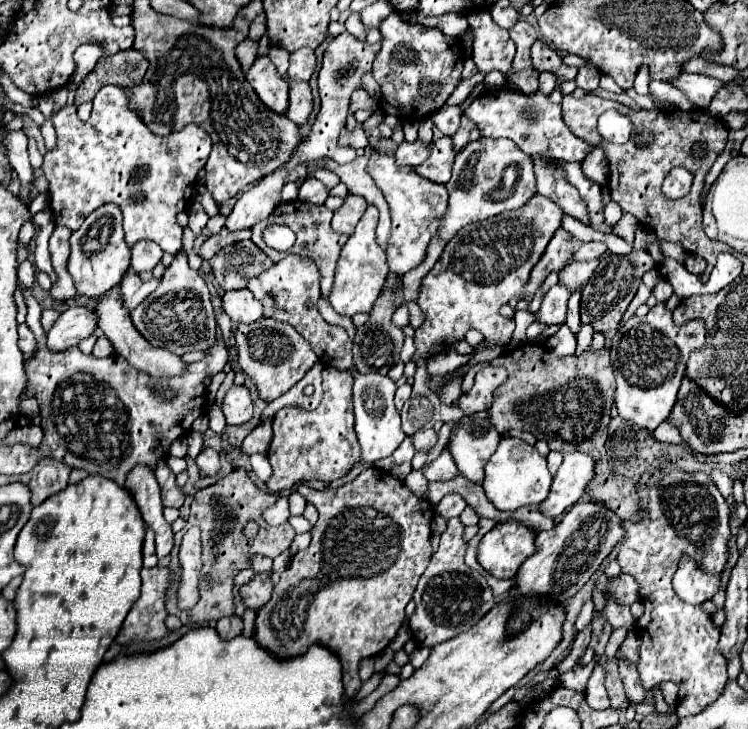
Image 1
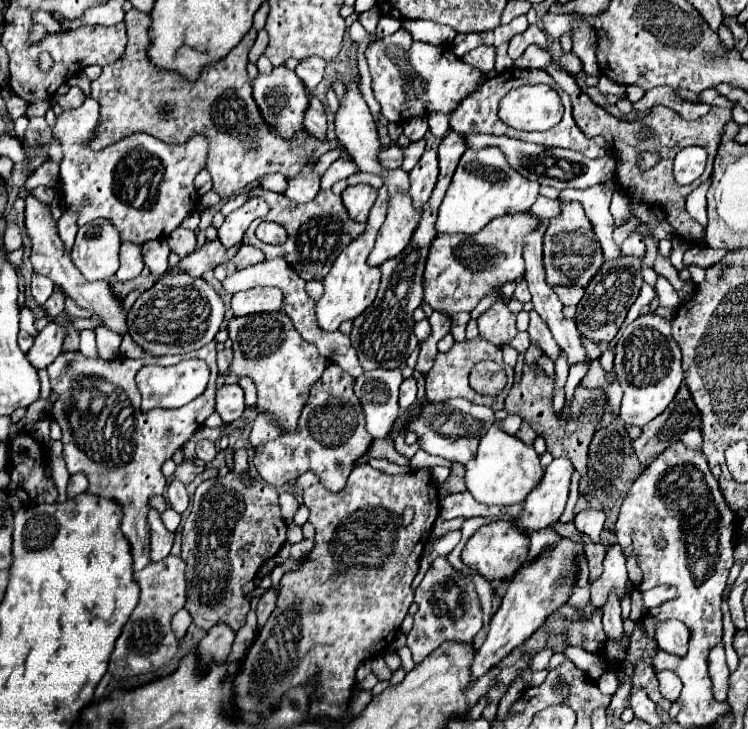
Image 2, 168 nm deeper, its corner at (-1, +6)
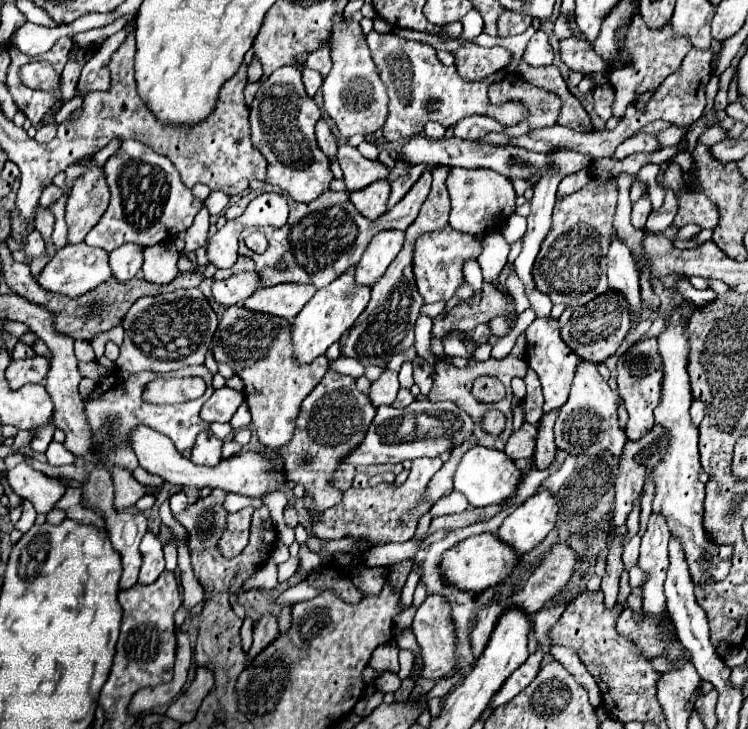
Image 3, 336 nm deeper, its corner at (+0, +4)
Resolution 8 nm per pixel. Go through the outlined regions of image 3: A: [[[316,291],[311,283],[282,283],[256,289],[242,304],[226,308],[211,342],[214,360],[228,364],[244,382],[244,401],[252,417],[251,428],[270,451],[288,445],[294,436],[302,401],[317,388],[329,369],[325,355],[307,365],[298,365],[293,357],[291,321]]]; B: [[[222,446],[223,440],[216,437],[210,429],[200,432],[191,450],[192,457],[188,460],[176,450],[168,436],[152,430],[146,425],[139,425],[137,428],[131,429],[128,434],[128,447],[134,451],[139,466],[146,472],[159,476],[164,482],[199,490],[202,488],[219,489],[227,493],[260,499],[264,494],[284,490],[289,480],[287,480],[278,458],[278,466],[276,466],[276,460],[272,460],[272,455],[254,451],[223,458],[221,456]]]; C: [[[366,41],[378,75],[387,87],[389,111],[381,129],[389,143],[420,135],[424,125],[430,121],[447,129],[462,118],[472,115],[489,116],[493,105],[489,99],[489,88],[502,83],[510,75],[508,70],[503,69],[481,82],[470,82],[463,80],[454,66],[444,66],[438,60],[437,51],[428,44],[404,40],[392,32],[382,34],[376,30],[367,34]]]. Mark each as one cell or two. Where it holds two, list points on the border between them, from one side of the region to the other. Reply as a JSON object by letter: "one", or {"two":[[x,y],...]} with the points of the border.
{"A":{"two":[[241,304],[249,309],[278,315],[290,321]]},"B":{"two":[[222,457],[212,466],[196,464],[189,460]]},"C":"one"}

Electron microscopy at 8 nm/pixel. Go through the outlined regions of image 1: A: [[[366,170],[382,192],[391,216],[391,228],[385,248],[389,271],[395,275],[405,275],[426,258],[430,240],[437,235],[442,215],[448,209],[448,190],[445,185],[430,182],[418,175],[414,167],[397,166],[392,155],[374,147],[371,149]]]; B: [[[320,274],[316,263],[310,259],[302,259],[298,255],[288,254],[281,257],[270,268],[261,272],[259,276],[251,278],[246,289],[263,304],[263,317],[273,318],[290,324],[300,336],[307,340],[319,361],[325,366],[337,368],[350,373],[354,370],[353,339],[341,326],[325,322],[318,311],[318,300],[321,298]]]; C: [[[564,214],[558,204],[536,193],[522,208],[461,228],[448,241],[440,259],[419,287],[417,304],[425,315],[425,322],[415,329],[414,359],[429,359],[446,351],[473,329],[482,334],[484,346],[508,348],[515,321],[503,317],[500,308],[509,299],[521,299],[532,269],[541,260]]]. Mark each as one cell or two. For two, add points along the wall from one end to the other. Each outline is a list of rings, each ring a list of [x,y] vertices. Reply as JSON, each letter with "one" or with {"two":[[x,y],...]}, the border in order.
{"A":"one","B":"one","C":"one"}

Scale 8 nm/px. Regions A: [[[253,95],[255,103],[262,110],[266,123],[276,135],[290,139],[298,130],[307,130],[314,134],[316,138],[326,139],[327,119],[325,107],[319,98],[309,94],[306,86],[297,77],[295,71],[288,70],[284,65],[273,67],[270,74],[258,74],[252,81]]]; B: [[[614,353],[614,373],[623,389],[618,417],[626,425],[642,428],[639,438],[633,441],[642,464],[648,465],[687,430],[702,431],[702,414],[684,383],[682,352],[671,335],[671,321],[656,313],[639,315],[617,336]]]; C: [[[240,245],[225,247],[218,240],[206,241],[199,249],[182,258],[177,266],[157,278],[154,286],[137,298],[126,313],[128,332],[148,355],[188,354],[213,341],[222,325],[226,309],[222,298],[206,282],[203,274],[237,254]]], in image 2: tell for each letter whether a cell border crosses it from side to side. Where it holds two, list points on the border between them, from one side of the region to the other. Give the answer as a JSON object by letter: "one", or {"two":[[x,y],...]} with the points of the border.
{"A":{"two":[[309,94],[302,115],[301,125],[304,128]]},"B":{"two":[[683,382],[667,407],[642,428]]},"C":{"two":[[171,270],[184,270],[194,277],[202,277]]}}

